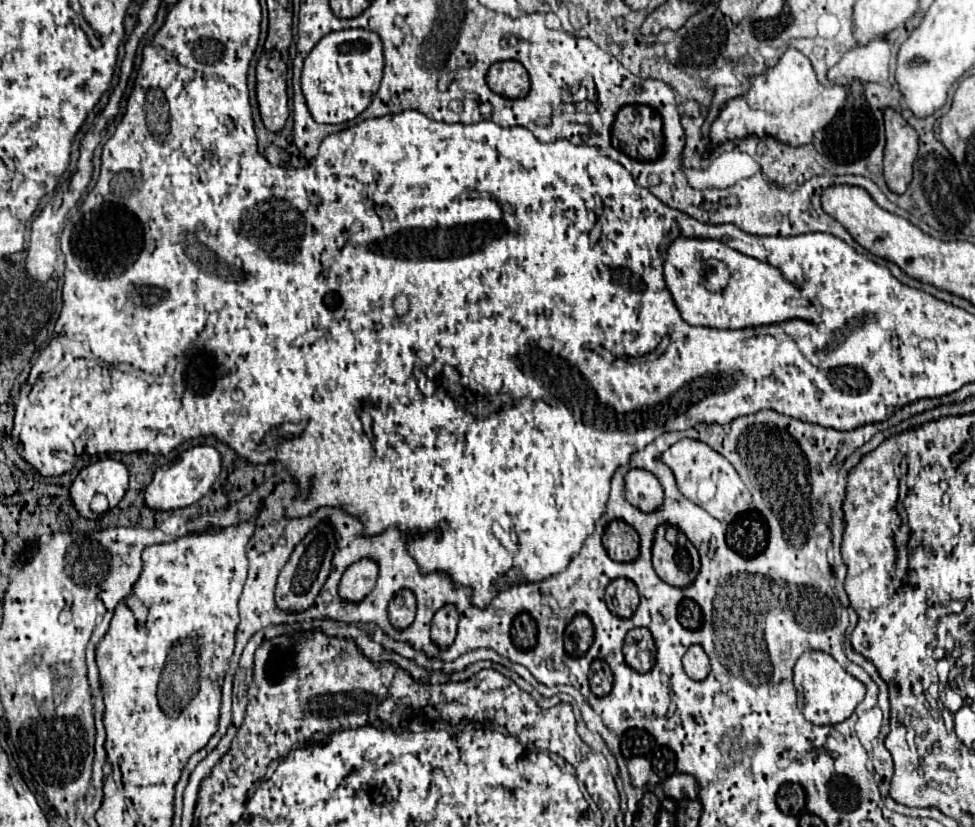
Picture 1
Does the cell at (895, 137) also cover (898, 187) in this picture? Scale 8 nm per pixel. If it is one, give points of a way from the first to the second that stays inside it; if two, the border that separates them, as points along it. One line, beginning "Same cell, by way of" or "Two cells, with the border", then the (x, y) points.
Same cell, by way of (900, 160)

